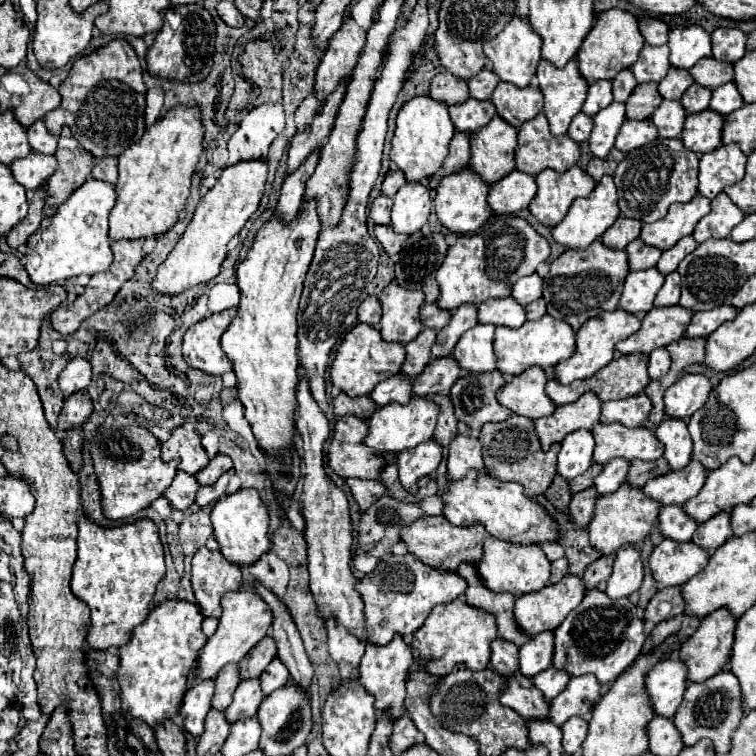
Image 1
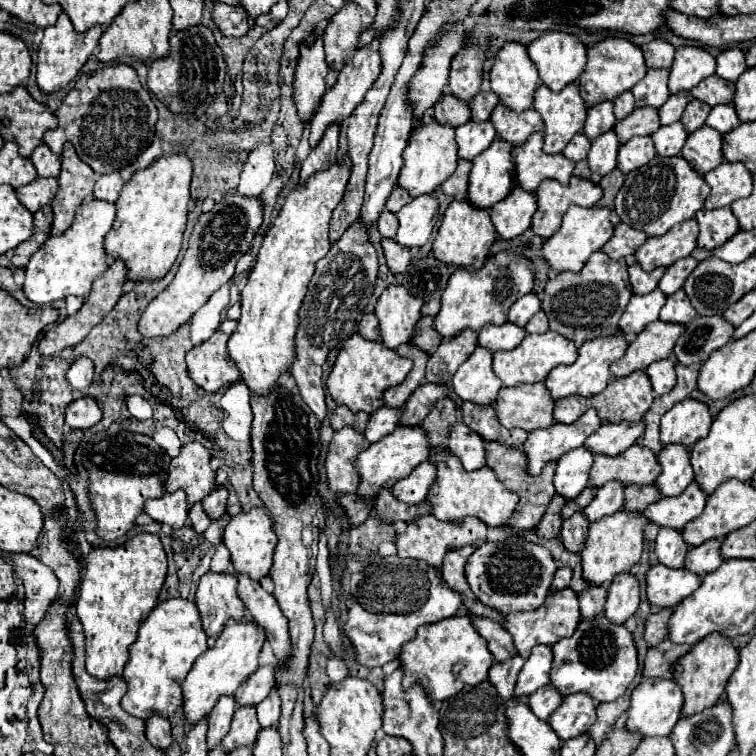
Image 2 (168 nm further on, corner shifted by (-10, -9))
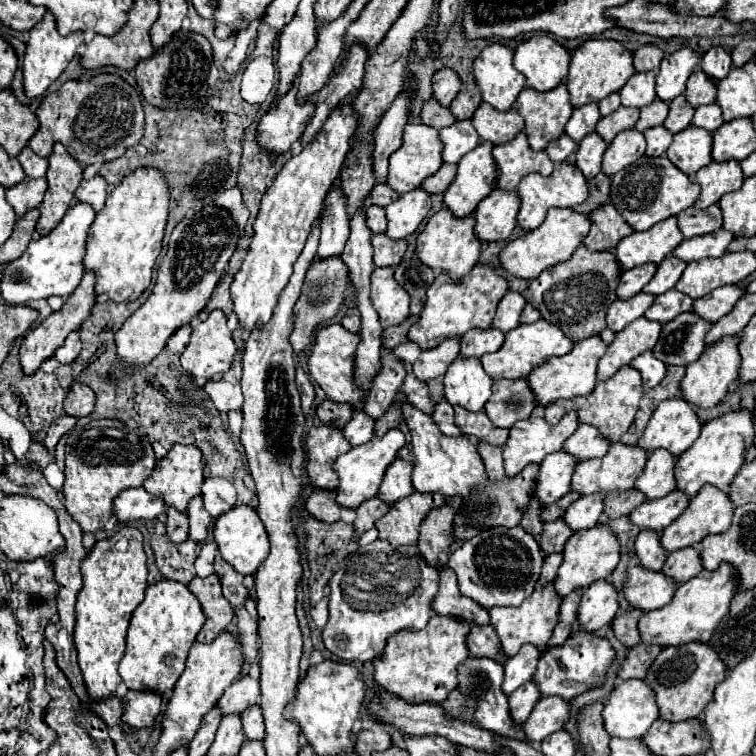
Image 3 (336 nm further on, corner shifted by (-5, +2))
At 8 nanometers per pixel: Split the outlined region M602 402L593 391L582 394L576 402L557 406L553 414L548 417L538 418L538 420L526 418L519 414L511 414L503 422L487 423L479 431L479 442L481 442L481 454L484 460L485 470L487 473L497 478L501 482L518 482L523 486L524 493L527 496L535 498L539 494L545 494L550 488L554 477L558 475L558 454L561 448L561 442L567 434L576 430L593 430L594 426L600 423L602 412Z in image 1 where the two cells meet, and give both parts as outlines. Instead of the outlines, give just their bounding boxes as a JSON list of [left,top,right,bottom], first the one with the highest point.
[[534,391,602,452],[479,414,561,498]]

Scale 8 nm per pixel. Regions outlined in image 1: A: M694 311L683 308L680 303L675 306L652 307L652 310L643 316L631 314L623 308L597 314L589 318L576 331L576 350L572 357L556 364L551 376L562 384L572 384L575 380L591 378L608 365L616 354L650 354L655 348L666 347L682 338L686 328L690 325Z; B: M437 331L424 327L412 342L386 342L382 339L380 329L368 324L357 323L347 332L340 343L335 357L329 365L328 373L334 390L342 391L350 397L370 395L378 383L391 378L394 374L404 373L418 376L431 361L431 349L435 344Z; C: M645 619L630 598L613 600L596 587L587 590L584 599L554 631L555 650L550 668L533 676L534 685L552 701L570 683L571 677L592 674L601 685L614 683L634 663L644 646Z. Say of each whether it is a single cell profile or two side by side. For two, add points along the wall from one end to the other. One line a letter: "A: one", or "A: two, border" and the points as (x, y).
A: two, border (641, 316), (640, 327), (615, 345), (614, 350), (616, 353)
B: two, border (405, 344), (406, 356), (400, 369), (401, 372)
C: two, border (551, 665), (556, 668), (564, 668), (571, 676)

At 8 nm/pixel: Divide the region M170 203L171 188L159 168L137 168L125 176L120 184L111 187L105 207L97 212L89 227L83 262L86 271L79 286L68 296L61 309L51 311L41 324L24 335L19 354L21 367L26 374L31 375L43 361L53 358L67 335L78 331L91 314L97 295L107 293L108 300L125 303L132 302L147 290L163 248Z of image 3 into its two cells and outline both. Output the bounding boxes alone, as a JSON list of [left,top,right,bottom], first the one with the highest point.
[[83,167,171,303],[19,271,98,375]]

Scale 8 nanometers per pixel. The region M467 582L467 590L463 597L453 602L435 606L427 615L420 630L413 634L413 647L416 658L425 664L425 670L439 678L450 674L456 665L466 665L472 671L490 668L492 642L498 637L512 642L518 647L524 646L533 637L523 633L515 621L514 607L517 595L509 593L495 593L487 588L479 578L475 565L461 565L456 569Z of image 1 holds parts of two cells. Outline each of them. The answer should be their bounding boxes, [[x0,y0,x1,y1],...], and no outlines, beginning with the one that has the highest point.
[[456,565,533,647],[413,597,499,678]]

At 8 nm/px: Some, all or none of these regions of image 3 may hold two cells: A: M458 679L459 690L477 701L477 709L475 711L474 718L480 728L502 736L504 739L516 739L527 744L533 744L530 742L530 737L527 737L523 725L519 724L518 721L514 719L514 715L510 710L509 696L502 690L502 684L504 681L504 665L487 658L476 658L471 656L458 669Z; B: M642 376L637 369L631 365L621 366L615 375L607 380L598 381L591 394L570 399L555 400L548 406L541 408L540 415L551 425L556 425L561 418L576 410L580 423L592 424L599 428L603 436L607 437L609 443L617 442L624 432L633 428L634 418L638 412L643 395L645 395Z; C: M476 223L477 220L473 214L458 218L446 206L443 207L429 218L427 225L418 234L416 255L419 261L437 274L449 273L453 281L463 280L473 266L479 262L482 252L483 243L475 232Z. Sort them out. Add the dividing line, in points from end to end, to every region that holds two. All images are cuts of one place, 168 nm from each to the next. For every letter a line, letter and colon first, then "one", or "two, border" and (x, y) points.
A: one
B: one
C: one

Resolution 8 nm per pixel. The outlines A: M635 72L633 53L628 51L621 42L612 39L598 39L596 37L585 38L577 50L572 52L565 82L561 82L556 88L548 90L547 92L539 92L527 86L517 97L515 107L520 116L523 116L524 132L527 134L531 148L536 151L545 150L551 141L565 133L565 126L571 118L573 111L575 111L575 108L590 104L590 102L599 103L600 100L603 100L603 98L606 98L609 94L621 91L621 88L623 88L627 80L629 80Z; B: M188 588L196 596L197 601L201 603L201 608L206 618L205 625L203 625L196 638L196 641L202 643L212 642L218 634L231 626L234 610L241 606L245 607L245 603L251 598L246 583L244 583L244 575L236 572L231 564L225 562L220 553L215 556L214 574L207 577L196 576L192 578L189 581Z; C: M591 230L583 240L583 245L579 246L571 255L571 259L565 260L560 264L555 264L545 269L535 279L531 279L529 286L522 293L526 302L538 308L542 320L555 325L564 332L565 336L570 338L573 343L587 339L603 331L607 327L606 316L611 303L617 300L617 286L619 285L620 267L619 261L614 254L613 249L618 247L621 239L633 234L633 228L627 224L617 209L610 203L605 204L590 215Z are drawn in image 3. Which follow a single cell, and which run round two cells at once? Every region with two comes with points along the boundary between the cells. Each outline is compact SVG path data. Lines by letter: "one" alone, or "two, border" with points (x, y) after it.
A: two, border (565, 82), (570, 103), (574, 108)
B: two, border (214, 574), (220, 582), (222, 595), (234, 609)
C: two, border (582, 246), (585, 245), (594, 250), (612, 250)

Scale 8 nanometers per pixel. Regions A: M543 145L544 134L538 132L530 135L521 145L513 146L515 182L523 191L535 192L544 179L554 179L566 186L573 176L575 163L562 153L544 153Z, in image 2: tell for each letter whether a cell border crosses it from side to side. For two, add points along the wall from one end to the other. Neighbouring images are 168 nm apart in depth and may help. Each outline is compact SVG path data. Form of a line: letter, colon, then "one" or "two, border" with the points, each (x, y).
A: one

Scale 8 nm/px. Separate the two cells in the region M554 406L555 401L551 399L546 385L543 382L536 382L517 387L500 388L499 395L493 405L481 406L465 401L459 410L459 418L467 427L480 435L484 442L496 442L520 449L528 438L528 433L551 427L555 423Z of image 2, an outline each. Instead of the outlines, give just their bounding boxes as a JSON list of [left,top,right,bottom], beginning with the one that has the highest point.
[[493,382,555,433],[459,401,528,449]]

